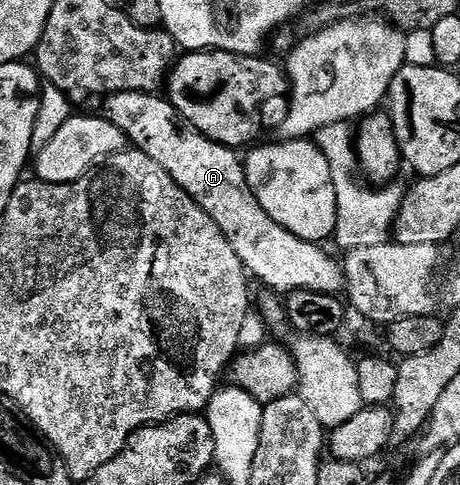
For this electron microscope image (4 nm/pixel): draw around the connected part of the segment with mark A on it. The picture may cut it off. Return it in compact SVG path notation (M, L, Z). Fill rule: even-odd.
M140 91L112 93L101 102L101 112L106 120L120 127L133 148L148 155L148 159L156 159L156 163L180 183L182 190L212 215L212 223L224 231L228 243L232 243L232 251L240 255L251 278L259 277L267 290L278 295L301 289L341 294L346 289L346 274L339 258L337 261L329 257L321 244L300 239L280 227L280 223L260 207L252 187L248 187L243 158L235 150L196 131L178 114L169 99L158 96L162 95Z

